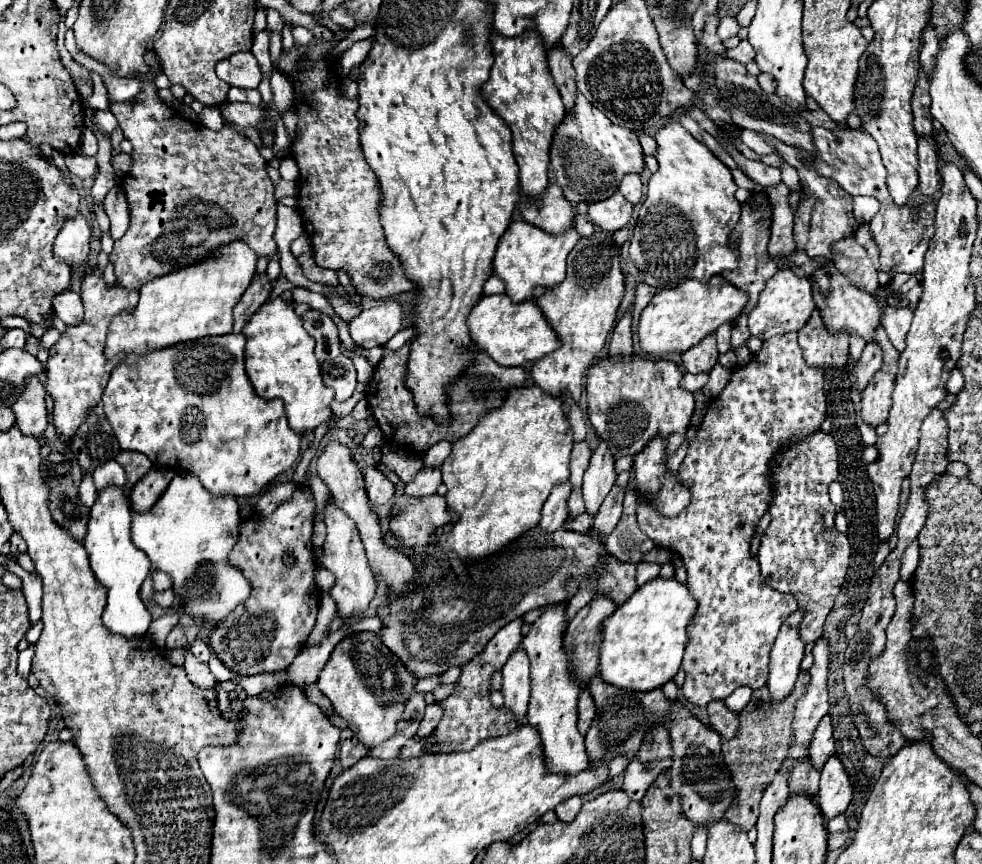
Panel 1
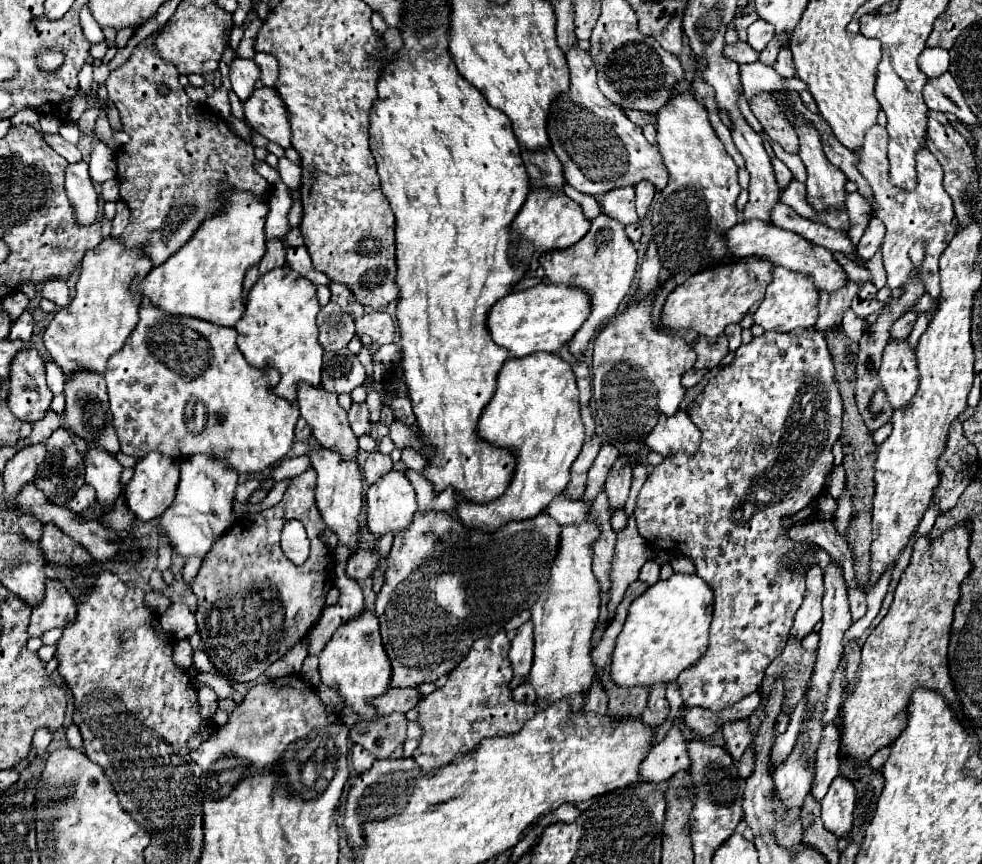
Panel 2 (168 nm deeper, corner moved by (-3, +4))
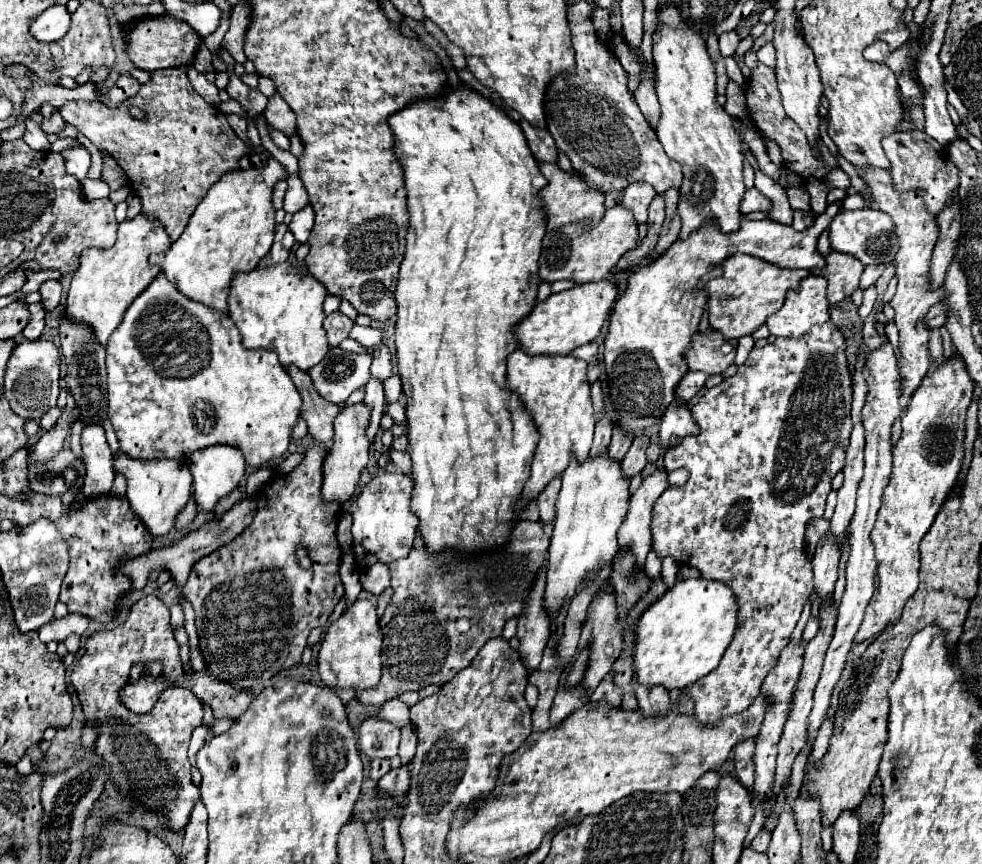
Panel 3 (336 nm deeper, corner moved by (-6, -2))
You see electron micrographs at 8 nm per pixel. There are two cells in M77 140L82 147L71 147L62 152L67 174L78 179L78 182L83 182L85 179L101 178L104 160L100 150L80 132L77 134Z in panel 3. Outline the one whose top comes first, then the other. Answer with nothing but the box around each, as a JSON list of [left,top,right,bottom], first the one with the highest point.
[[77,132,104,180],[62,147,90,182]]

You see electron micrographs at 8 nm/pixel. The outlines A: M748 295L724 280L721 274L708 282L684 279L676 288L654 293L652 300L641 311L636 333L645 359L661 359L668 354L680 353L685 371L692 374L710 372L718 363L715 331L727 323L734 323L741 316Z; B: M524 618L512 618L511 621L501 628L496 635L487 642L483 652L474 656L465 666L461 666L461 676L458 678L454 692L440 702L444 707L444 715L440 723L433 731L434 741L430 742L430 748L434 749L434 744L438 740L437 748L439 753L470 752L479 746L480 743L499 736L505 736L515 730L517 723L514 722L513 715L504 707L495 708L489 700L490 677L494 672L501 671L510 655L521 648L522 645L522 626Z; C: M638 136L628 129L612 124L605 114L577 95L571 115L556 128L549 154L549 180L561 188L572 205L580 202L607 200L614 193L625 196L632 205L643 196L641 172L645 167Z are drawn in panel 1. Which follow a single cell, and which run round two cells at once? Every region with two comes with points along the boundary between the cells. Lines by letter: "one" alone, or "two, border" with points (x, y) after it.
A: two, border (714, 333), (706, 334), (682, 354)
B: one
C: two, border (639, 175), (634, 172), (626, 173), (617, 185), (617, 192)

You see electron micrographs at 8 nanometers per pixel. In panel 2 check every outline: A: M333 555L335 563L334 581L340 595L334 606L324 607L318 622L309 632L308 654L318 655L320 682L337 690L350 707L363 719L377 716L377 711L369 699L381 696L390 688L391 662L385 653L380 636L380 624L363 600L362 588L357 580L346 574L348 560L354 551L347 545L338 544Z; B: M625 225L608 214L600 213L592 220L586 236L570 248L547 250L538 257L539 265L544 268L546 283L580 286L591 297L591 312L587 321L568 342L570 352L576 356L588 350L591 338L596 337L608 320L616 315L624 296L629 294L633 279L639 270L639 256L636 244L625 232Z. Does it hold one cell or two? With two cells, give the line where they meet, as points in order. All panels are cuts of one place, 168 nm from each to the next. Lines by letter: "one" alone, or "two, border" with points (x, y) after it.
A: two, border (365, 606), (362, 611), (348, 619), (330, 636), (318, 655)
B: one

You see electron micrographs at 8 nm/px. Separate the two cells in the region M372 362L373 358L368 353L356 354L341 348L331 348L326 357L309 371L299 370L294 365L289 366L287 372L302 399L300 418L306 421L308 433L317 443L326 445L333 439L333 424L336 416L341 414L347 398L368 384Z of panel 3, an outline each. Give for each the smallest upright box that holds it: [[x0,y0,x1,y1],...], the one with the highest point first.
[[308,348,370,405],[287,365,343,445]]

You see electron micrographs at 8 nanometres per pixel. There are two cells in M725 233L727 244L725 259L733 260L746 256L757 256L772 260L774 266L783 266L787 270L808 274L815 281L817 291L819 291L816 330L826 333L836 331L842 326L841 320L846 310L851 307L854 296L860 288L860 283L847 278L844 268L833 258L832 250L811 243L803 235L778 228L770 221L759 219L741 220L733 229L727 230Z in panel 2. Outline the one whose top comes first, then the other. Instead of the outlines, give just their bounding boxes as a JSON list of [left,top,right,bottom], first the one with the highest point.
[[724,219,846,292],[815,278,860,333]]

